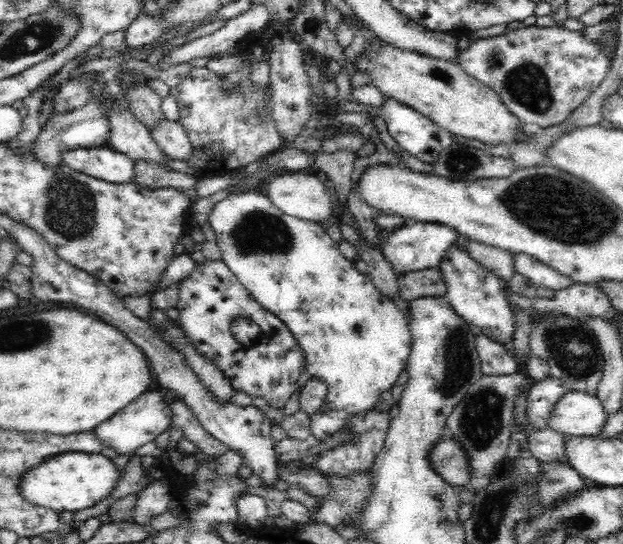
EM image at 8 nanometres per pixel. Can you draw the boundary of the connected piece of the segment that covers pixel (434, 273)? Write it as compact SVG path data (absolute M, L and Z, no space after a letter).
M437 268L408 272L397 280L399 297L405 302L425 296L444 295L445 284Z

